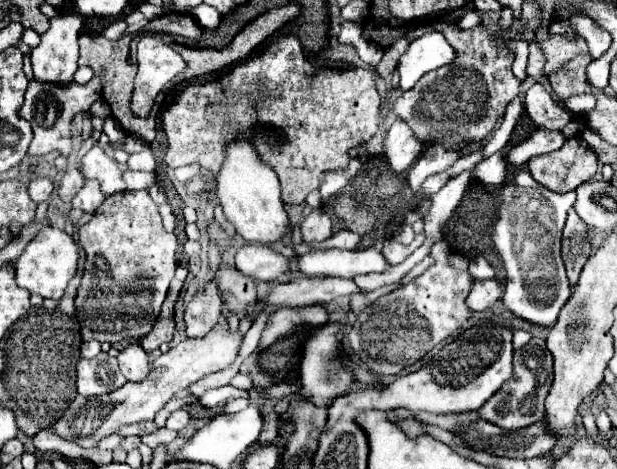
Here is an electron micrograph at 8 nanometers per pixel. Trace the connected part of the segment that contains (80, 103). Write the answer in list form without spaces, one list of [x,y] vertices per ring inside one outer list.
[[[37,78],[31,80],[27,94],[25,94],[25,104],[21,110],[21,116],[25,120],[29,120],[29,124],[33,126],[33,142],[29,146],[31,156],[45,156],[49,152],[59,150],[61,154],[69,154],[71,152],[71,120],[77,112],[87,110],[93,100],[97,100],[101,96],[101,82],[95,78],[85,86],[77,86],[75,82],[71,84],[49,84],[49,82],[41,82]]]

